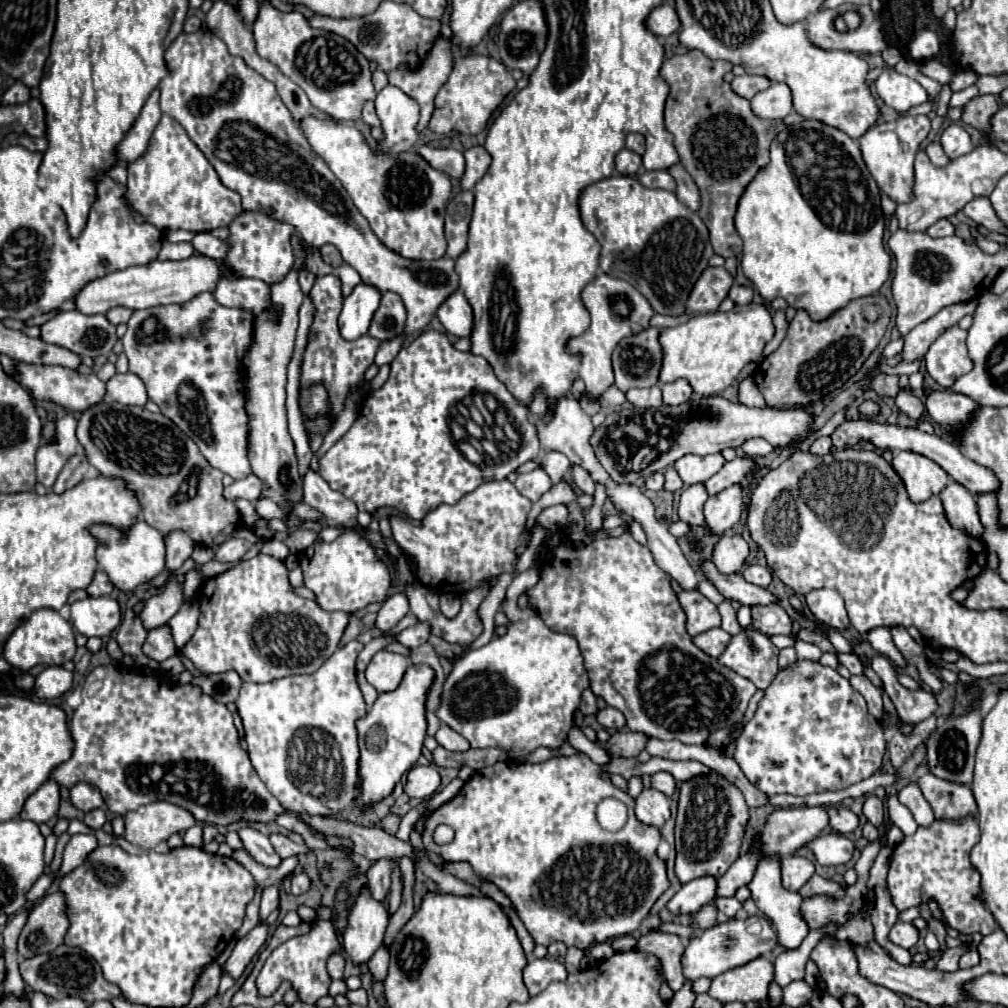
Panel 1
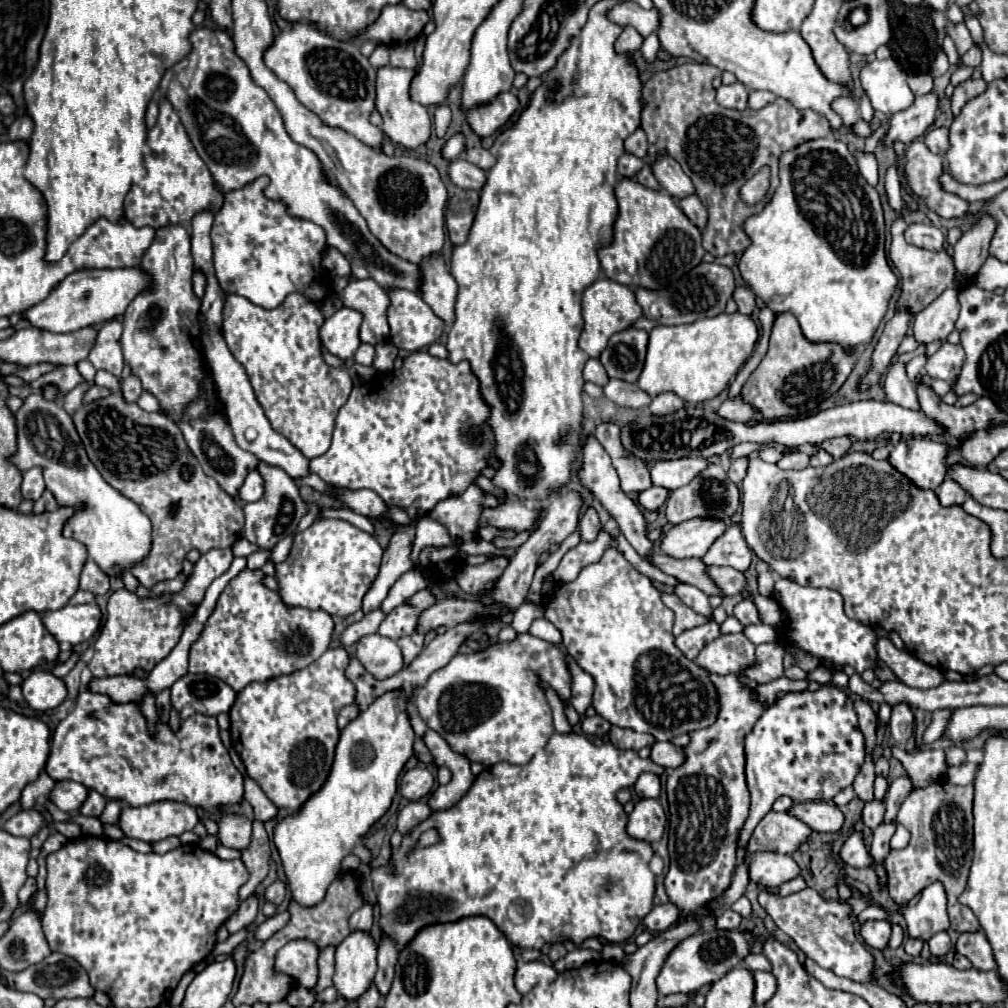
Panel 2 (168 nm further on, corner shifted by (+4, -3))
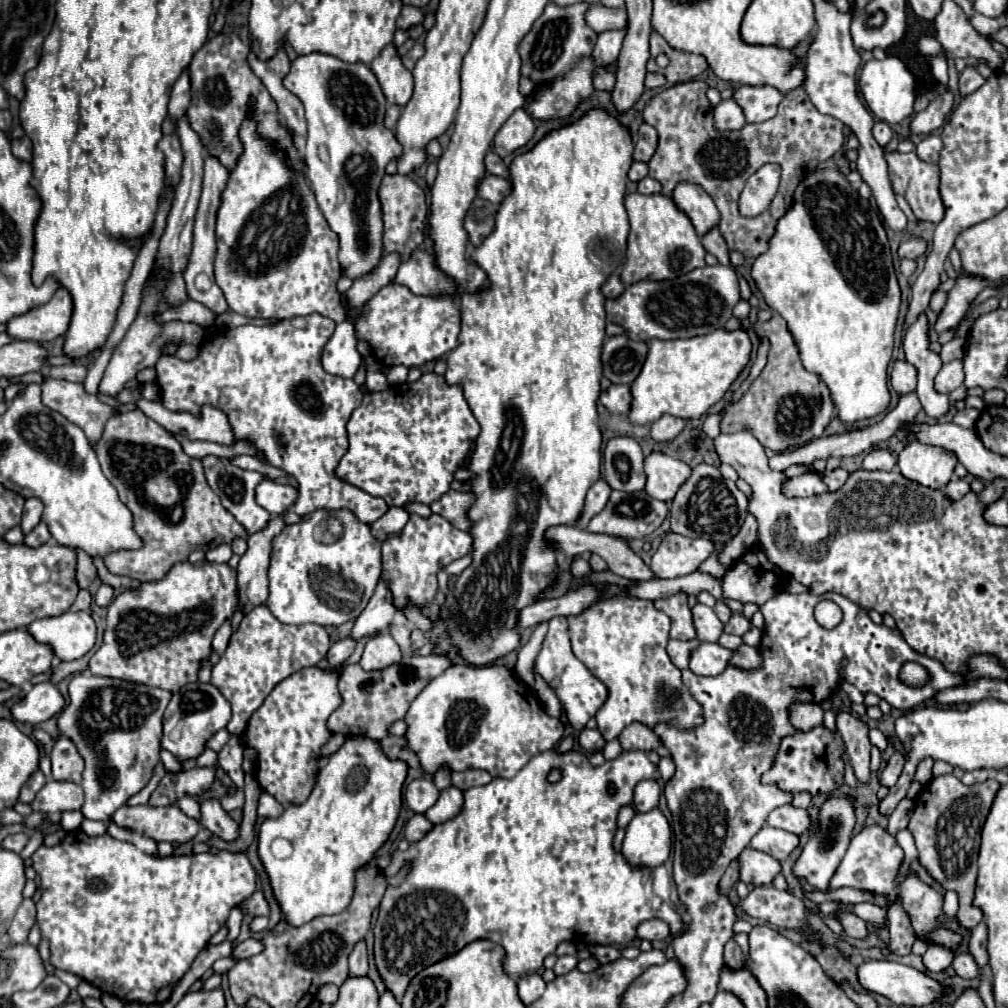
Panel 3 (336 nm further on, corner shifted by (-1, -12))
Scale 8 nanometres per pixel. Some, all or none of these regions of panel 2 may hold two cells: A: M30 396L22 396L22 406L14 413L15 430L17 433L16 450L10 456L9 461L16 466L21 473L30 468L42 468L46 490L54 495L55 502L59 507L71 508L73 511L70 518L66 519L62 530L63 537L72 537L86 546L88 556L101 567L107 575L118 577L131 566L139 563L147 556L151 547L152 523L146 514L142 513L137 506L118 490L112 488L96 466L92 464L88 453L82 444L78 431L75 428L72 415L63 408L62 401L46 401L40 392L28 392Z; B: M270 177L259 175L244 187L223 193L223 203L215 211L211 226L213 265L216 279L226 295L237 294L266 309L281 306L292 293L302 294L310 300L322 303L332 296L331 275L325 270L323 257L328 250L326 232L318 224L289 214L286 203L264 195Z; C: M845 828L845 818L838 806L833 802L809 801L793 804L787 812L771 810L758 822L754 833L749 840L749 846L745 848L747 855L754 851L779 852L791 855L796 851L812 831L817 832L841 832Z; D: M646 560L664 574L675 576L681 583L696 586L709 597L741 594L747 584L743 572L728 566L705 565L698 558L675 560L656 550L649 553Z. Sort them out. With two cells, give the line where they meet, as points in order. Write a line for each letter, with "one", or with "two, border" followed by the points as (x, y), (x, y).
A: one
B: one
C: two, border (787, 813), (803, 821), (812, 830)
D: two, border (705, 565), (703, 572), (725, 595)

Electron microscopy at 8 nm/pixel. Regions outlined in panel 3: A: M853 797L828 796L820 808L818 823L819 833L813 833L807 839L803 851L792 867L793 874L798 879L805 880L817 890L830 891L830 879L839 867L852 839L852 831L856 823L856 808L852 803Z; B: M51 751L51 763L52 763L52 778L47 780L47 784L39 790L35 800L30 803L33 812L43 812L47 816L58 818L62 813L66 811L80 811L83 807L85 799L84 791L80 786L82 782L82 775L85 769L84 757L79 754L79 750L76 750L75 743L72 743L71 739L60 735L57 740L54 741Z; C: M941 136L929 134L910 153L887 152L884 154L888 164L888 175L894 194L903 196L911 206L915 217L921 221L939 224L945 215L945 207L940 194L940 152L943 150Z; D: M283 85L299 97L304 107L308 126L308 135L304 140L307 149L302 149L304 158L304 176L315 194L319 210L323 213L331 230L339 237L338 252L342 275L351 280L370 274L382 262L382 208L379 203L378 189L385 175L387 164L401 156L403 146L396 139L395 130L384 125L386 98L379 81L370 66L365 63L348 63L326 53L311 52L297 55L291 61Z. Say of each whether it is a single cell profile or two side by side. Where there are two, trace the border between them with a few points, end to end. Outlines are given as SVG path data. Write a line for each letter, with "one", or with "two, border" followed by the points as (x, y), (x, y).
A: one
B: two, border (51, 779), (67, 779), (79, 785)
C: two, border (915, 150), (923, 160), (937, 163)
D: one

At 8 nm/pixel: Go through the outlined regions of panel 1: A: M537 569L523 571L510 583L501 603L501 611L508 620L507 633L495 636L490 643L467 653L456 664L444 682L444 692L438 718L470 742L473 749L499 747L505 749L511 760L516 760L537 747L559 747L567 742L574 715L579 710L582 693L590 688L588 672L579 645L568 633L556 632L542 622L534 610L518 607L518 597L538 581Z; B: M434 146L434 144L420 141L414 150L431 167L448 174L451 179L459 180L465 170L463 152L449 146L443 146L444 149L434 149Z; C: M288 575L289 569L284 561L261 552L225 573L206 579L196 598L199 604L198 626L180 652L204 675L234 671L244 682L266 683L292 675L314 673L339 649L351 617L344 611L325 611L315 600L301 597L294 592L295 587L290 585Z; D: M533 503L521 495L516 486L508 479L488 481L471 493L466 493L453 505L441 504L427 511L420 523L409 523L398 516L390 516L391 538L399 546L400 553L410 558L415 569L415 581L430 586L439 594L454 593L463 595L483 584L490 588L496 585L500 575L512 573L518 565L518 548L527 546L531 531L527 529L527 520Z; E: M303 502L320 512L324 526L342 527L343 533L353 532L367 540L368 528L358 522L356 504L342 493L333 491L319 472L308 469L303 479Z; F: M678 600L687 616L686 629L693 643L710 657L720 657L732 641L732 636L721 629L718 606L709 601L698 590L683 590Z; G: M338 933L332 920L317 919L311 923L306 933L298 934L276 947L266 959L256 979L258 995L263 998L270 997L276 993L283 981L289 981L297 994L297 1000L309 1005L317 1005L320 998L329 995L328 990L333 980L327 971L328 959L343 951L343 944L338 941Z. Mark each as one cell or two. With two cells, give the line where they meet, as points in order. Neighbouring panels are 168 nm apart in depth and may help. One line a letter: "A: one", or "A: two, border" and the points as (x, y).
A: one
B: one
C: one
D: one
E: one
F: two, border (720, 628), (710, 628), (692, 637)
G: one

